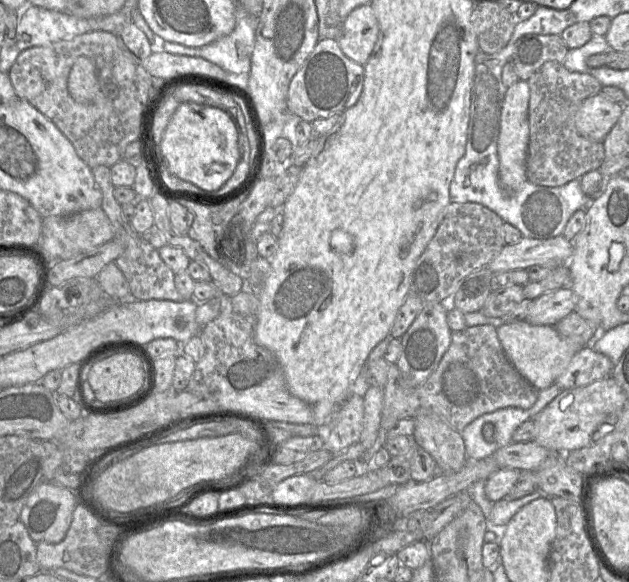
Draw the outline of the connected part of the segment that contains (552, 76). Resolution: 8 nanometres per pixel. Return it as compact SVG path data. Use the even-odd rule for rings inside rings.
M555 61L544 63L527 82L530 89L527 180L535 185L559 187L574 179L580 179L590 171L599 170L606 160L603 143L588 140L578 133L575 126L575 114L584 100L600 93L603 87L601 83L590 74L569 71L563 64Z

